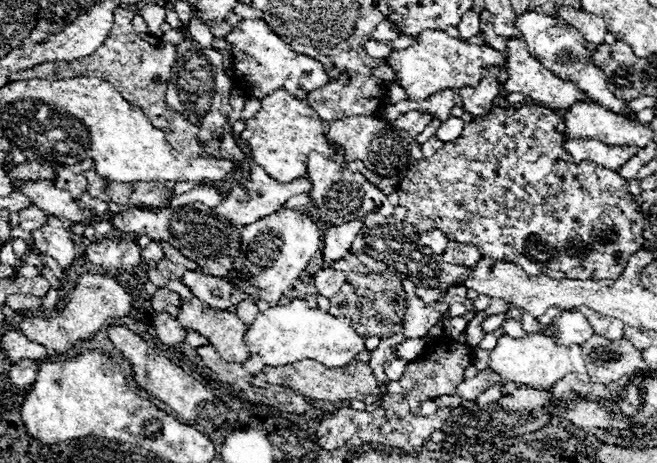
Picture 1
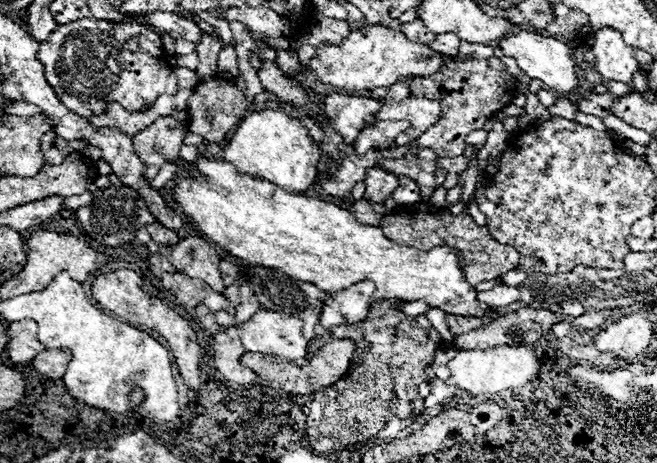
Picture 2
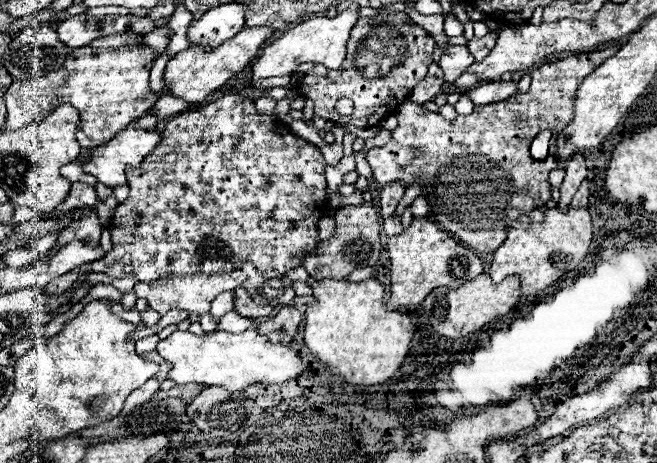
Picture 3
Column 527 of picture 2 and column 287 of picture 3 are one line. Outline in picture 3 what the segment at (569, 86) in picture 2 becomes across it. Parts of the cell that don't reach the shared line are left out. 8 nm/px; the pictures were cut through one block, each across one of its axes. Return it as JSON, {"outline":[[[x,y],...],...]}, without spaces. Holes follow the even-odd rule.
{"outline":[[[350,4],[344,12],[340,12],[334,18],[316,16],[310,18],[290,30],[286,30],[278,40],[274,40],[268,48],[264,48],[262,56],[252,66],[252,78],[270,78],[270,76],[282,76],[282,74],[294,74],[298,72],[298,66],[304,62],[324,64],[326,68],[338,70],[342,66],[342,60],[346,58],[346,42],[350,38],[350,30],[358,22],[358,4]]]}

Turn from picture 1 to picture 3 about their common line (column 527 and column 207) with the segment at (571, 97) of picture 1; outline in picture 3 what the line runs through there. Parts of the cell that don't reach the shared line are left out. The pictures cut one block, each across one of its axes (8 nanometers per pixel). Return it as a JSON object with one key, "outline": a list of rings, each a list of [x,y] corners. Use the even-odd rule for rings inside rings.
{"outline":[[[246,26],[234,38],[228,38],[226,42],[222,42],[216,48],[190,46],[188,50],[178,52],[176,56],[170,58],[170,62],[166,66],[164,82],[170,86],[168,94],[180,96],[180,98],[184,98],[190,104],[204,102],[206,96],[210,96],[212,92],[216,92],[232,76],[236,76],[238,72],[242,72],[248,66],[248,62],[258,54],[258,50],[262,48],[262,44],[266,40],[270,40],[274,34],[276,34],[276,30],[272,30],[268,26],[252,26],[252,28]]]}

